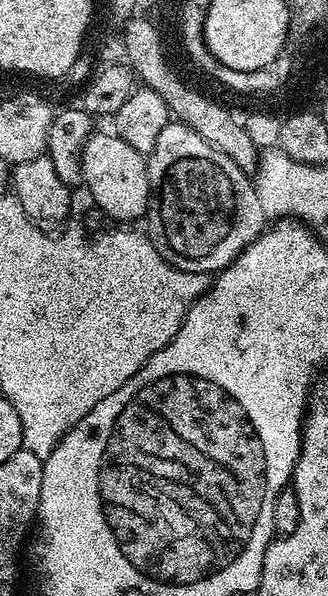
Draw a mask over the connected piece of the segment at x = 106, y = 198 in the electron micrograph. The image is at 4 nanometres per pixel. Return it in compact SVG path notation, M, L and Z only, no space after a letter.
M92 133L87 138L83 153L79 156L82 182L87 182L87 191L91 194L90 202L105 209L105 213L112 221L142 220L151 201L151 186L144 152L133 149L133 145L129 145L117 133L110 134Z

